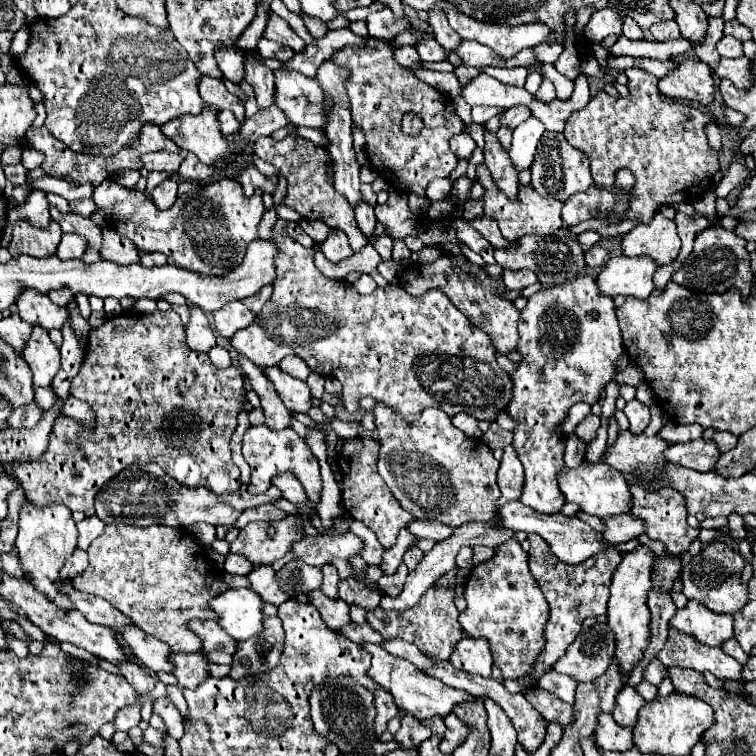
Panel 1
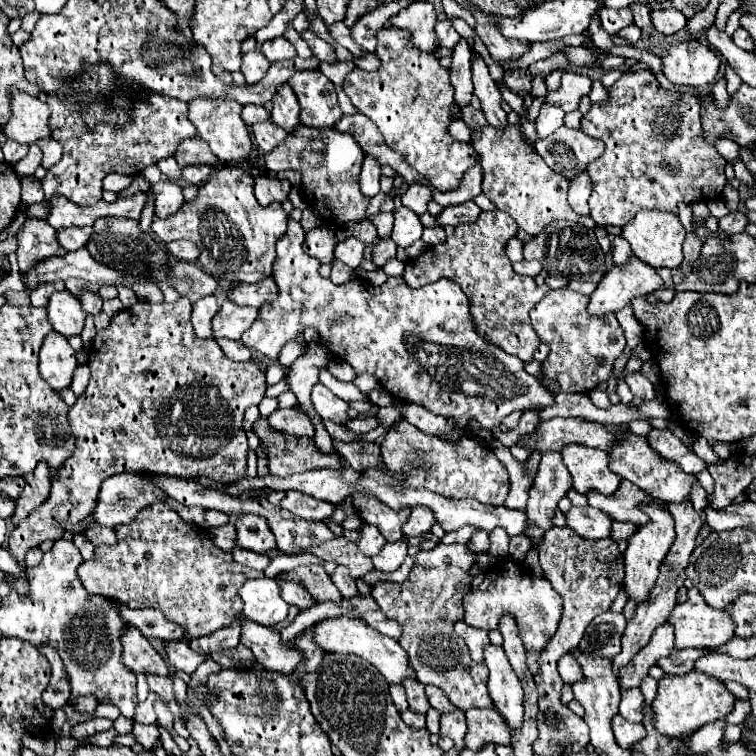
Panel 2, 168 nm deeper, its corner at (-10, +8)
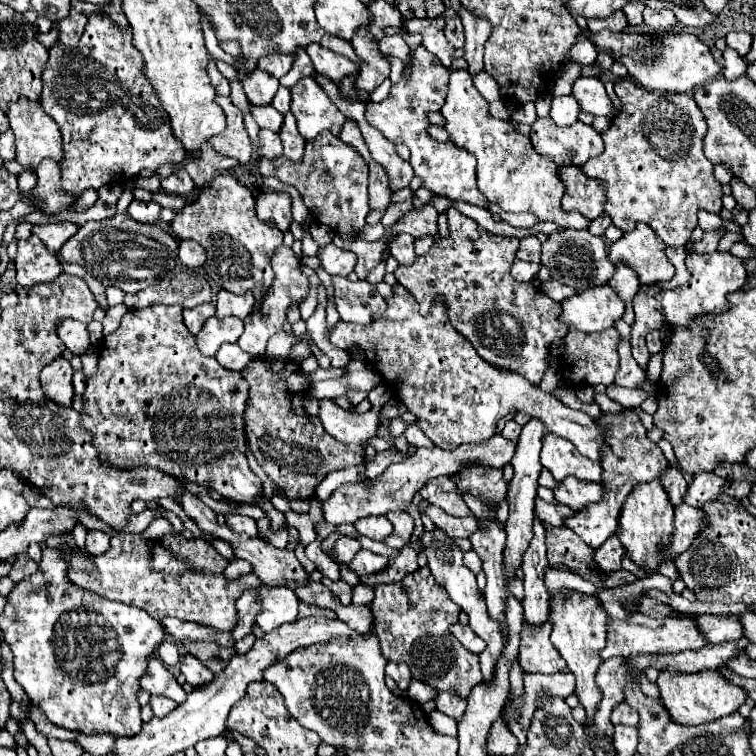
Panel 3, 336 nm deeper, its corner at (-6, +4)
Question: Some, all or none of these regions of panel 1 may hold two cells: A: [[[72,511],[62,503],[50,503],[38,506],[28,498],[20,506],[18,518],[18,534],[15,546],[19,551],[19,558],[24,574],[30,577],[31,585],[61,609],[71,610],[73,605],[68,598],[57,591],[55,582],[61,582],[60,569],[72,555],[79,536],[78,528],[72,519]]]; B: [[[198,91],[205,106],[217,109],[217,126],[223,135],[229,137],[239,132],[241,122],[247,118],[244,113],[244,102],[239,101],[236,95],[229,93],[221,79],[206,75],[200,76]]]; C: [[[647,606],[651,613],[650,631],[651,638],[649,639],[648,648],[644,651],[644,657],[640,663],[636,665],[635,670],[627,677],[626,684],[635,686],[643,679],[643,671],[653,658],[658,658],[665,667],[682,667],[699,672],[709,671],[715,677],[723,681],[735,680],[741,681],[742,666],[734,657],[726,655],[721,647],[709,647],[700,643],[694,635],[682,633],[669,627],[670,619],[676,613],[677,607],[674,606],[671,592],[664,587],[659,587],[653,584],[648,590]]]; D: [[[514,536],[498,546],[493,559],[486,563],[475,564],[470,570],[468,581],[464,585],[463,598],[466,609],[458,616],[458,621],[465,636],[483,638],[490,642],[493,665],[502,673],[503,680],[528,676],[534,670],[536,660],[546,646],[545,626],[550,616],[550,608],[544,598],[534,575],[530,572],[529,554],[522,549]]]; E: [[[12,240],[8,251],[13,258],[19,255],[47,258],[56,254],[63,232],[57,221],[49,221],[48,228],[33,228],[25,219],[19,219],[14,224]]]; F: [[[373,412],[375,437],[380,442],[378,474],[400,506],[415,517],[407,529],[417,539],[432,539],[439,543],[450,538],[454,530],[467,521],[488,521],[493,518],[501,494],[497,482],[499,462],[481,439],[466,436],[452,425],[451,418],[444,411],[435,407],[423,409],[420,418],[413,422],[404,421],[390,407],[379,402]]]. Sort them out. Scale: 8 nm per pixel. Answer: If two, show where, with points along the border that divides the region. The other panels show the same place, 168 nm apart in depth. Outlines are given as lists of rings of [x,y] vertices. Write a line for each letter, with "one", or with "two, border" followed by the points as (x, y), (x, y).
A: one
B: two, border (217, 110), (228, 109), (240, 122)
C: two, border (669, 627), (665, 641), (654, 655), (655, 657)
D: one
E: one
F: two, border (415, 520), (439, 521), (455, 529)

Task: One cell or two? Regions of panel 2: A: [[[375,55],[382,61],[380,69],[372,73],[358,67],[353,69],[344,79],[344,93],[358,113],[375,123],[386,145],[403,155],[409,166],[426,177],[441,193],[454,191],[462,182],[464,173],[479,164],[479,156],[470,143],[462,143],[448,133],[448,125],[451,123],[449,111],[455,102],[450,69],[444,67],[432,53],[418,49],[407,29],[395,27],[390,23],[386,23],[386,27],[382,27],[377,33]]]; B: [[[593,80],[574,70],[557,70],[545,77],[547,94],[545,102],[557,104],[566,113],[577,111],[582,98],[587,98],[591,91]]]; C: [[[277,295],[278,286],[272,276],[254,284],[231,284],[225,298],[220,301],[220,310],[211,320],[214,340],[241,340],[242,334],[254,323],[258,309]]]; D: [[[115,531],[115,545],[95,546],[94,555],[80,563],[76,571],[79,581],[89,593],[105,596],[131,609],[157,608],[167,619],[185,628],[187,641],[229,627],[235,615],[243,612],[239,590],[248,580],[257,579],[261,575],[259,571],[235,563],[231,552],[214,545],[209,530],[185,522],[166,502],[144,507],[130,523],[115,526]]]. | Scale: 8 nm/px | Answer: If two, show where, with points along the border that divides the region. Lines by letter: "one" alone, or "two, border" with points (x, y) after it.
A: one
B: two, border (566, 71), (561, 76), (560, 86), (556, 90), (547, 92)
C: two, border (225, 298), (241, 306), (251, 306), (257, 309)
D: one

